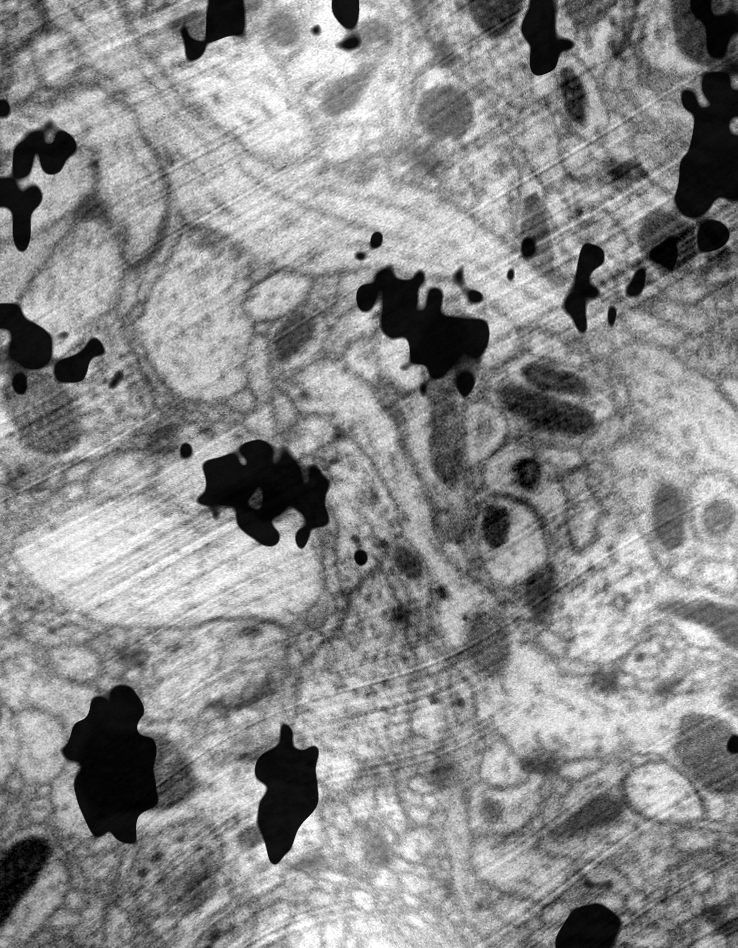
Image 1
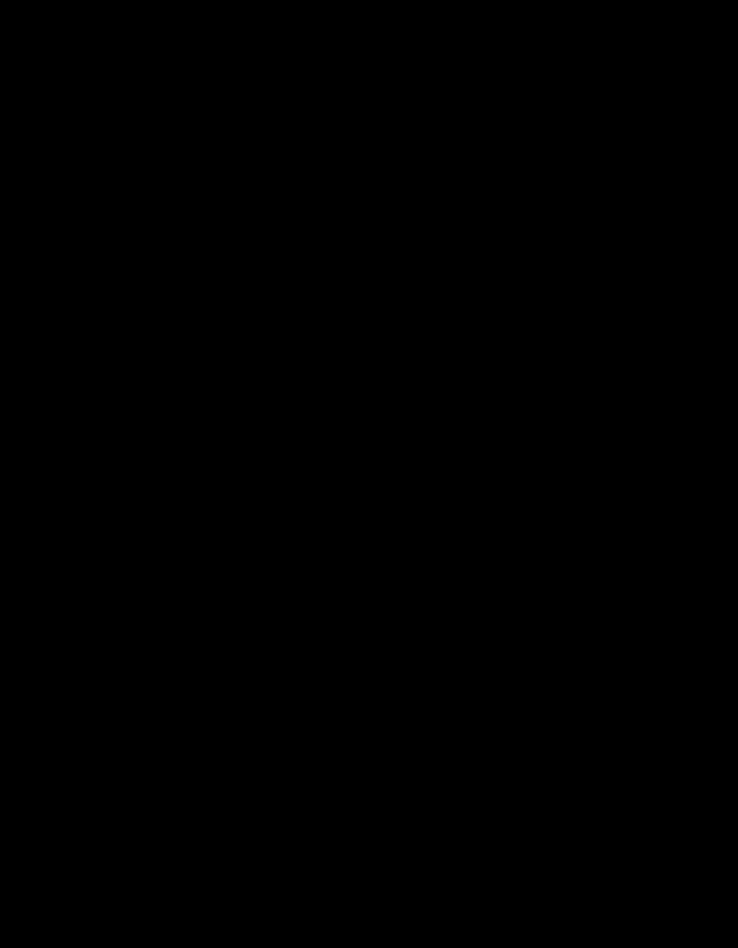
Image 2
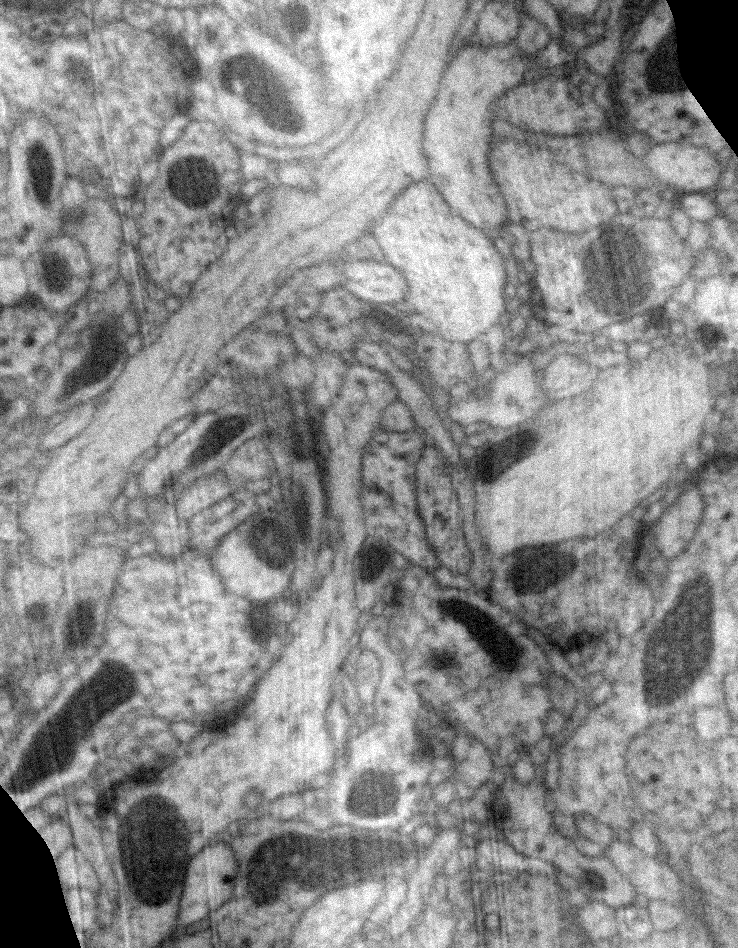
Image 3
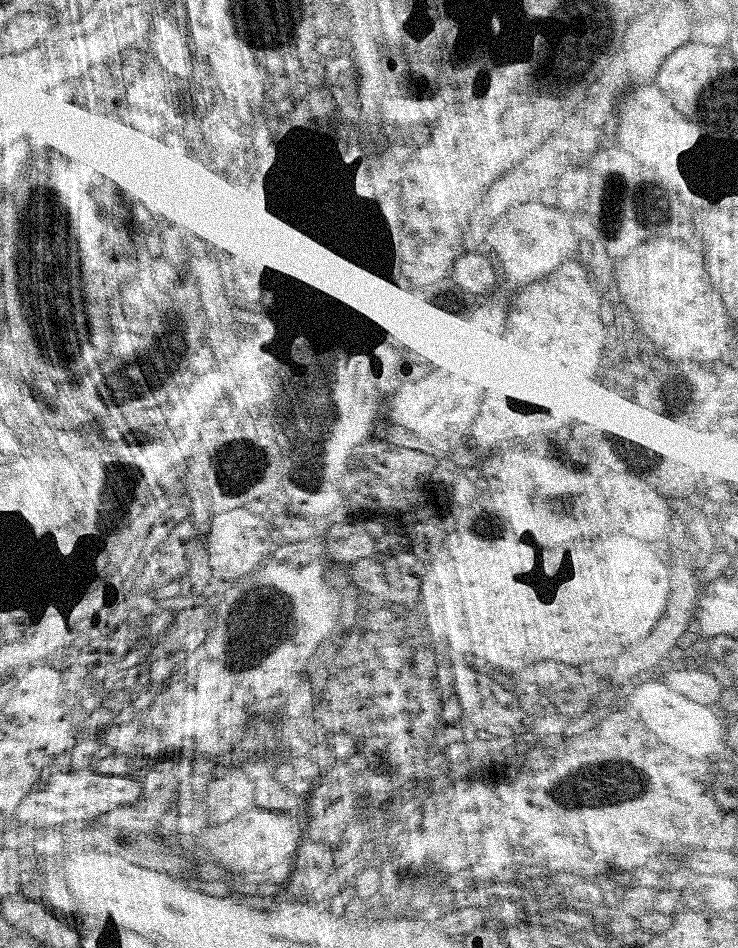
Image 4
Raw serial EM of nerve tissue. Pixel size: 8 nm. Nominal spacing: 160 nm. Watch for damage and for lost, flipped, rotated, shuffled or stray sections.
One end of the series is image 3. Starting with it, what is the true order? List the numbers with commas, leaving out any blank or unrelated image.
3, 1, 4

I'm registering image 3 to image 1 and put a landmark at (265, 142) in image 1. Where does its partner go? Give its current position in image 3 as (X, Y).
(343, 137)

